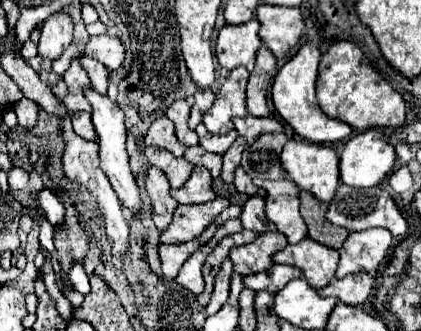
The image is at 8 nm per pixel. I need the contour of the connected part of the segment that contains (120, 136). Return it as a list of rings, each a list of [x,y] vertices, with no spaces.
[[[91,85],[83,87],[83,93],[87,97],[87,101],[91,103],[93,111],[91,111],[91,123],[95,127],[97,133],[97,143],[99,143],[99,159],[101,159],[101,169],[107,175],[107,179],[111,181],[117,197],[121,199],[121,203],[127,207],[129,213],[139,213],[141,211],[141,197],[139,197],[139,187],[135,183],[135,177],[131,173],[129,167],[129,157],[127,157],[127,149],[125,149],[125,137],[127,137],[127,129],[123,123],[123,111],[119,109],[119,105],[109,99],[107,95],[97,93]]]

